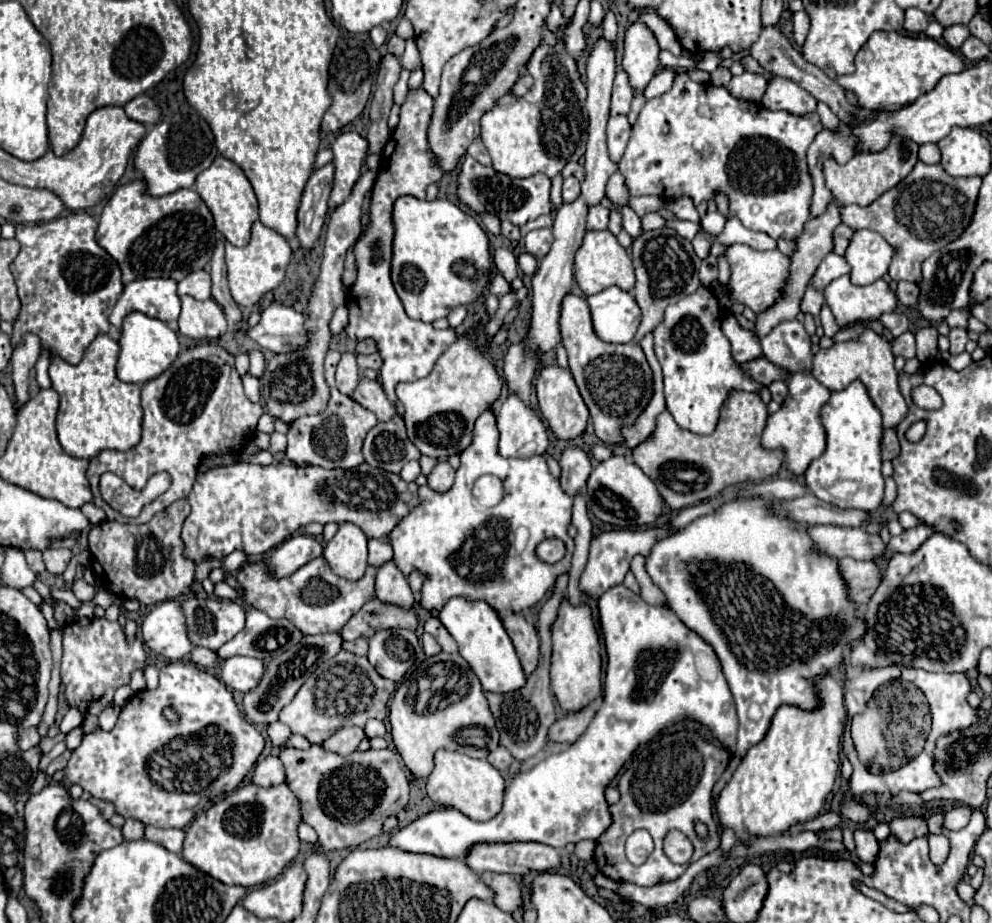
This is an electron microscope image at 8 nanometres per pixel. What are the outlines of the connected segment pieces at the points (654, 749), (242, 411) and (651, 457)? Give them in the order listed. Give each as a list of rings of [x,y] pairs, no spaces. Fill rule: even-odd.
[[[679,729],[675,733],[661,733],[659,737],[653,737],[633,753],[631,761],[633,763],[627,767],[627,771],[619,775],[617,789],[621,793],[621,799],[609,807],[613,823],[597,839],[595,863],[601,873],[619,883],[631,881],[649,887],[663,879],[677,879],[689,867],[689,863],[719,847],[719,823],[715,821],[711,811],[711,789],[727,769],[731,751],[723,749],[723,745],[717,741],[707,741],[699,731]],[[693,819],[699,819],[709,827],[707,843],[695,835]],[[635,829],[647,829],[655,841],[655,851],[649,855],[647,863],[639,867],[631,865],[625,857],[625,841]],[[671,829],[679,829],[681,833],[685,833],[695,847],[695,853],[687,865],[671,863],[661,849],[663,837]]]
[[[205,343],[183,349],[169,369],[165,369],[159,377],[143,383],[141,407],[145,415],[141,441],[129,451],[101,451],[89,461],[87,469],[93,503],[105,511],[109,521],[133,525],[147,523],[157,511],[163,511],[173,501],[189,495],[197,467],[203,457],[243,451],[243,447],[249,443],[249,437],[257,429],[257,421],[263,415],[263,407],[261,403],[249,401],[249,397],[243,393],[243,383],[239,383],[239,379],[231,379],[231,371],[233,367],[223,357],[219,357],[211,345]],[[105,471],[119,475],[127,485],[137,491],[145,489],[149,477],[161,471],[167,471],[173,481],[161,497],[143,507],[139,517],[131,519],[123,517],[101,499],[99,477]]]
[[[731,391],[729,393],[727,401],[721,407],[721,419],[717,423],[717,429],[711,435],[687,433],[687,431],[677,427],[677,423],[673,421],[669,411],[663,411],[657,417],[657,429],[651,435],[651,439],[633,449],[635,463],[655,481],[665,503],[677,511],[685,509],[687,505],[695,505],[695,503],[701,503],[705,499],[711,499],[731,485],[737,485],[743,481],[769,479],[779,471],[779,467],[783,463],[783,455],[769,455],[769,451],[765,451],[759,443],[767,415],[769,415],[767,405],[761,401],[761,397],[757,393],[749,393],[749,391]]]

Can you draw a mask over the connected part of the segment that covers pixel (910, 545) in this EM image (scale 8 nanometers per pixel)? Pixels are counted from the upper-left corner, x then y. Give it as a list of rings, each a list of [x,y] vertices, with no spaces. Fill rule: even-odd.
[[[917,525],[913,529],[903,531],[899,537],[891,537],[891,541],[887,543],[889,551],[895,553],[913,553],[915,549],[919,549],[919,545],[933,533],[931,527],[927,525]]]

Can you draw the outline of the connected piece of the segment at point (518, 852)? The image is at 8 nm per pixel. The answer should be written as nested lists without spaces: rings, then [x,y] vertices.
[[[499,843],[475,845],[463,859],[475,873],[495,871],[511,875],[527,875],[529,871],[553,871],[561,865],[557,851],[543,843]]]

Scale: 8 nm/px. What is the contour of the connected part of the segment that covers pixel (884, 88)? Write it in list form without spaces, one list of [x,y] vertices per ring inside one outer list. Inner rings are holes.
[[[877,31],[859,49],[855,57],[855,73],[837,77],[843,89],[857,95],[863,109],[899,109],[919,95],[931,91],[947,73],[961,73],[965,69],[963,57],[951,47],[937,43],[927,35],[901,35],[897,31]]]

